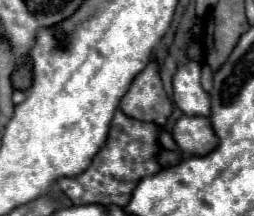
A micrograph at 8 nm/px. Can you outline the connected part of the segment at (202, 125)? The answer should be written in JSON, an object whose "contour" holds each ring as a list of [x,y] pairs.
{"contour":[[[180,116],[174,124],[172,138],[182,152],[192,156],[204,156],[218,144],[212,124],[206,116]]]}

